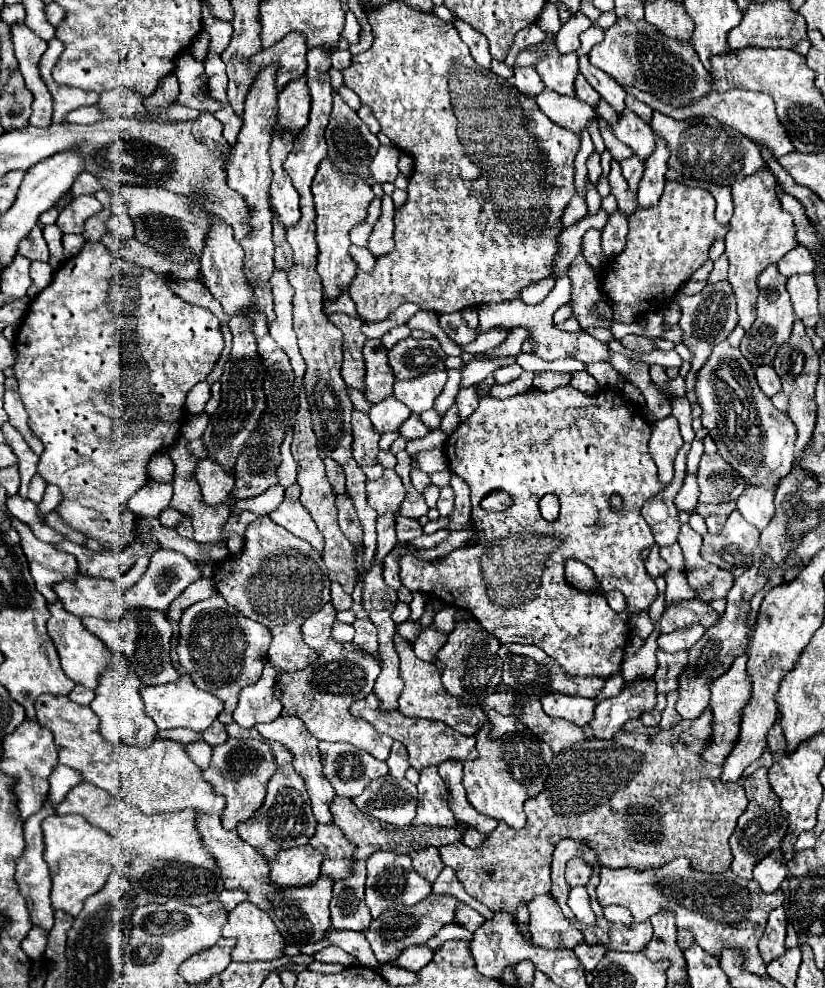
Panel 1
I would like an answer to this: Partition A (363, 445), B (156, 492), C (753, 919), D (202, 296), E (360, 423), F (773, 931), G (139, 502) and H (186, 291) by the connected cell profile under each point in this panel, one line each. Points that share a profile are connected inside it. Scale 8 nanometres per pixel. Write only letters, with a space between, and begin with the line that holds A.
A E
B G
C
D H
F

